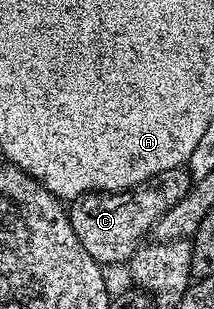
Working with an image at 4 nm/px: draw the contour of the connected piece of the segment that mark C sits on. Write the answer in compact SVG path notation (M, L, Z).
M181 167L162 171L146 179L141 185L135 185L130 191L115 195L85 193L84 196L75 198L70 205L74 235L78 235L78 243L82 243L86 251L90 251L92 258L101 267L123 266L136 254L147 238L144 236L147 233L149 236L155 230L158 219L162 219L162 215L166 215L166 211L170 211L170 207L174 207L178 199L187 195L191 185L187 168Z

